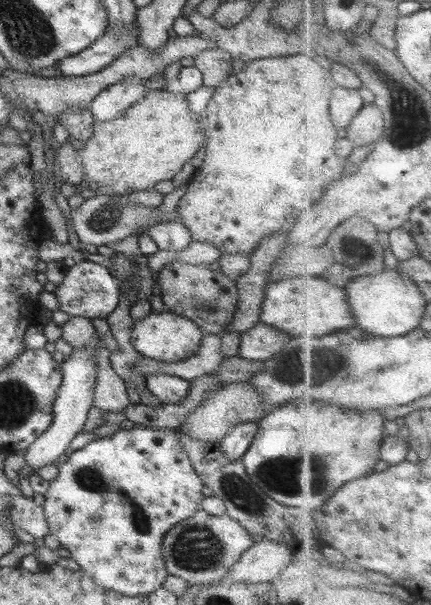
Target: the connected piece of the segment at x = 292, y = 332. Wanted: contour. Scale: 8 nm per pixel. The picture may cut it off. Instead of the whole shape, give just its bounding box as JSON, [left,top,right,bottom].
[260,275,359,337]

